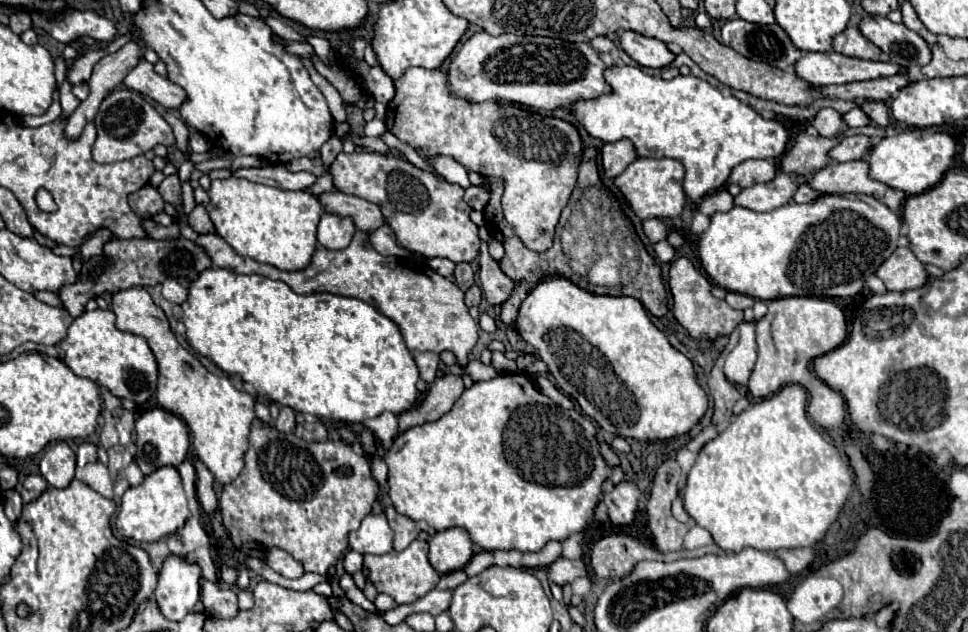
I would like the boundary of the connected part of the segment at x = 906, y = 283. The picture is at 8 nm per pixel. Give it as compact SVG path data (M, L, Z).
M896 248L894 254L878 268L876 276L884 280L888 290L922 288L928 280L926 266L912 254L910 248Z

